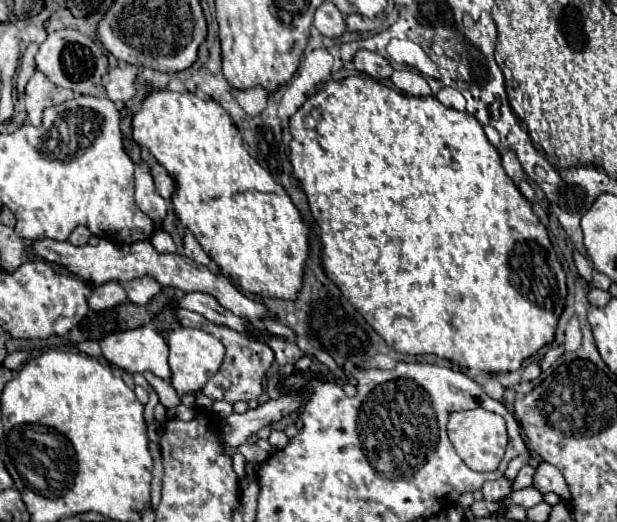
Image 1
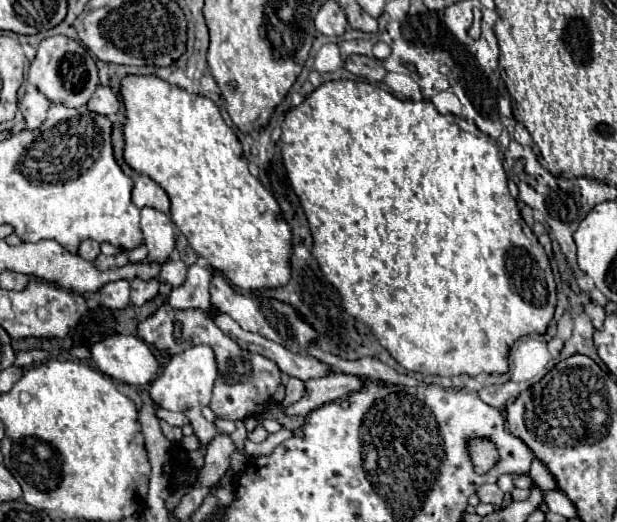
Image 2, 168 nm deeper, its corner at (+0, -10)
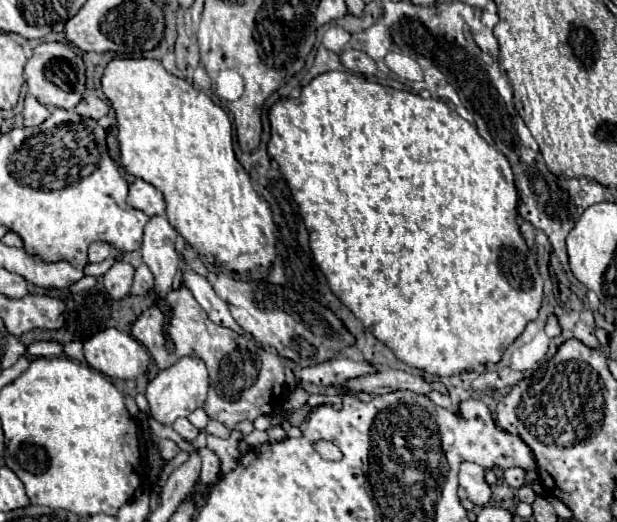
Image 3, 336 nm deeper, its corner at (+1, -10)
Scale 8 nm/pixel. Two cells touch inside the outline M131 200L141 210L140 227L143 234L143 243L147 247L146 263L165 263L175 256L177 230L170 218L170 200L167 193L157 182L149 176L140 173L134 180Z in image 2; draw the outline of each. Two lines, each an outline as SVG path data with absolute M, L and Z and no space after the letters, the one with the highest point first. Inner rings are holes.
M142 173L134 180L131 200L139 209L154 208L163 214L170 215L170 200L167 193L157 182Z
M141 208L140 227L147 247L146 263L165 263L175 256L177 230L170 215L154 208Z

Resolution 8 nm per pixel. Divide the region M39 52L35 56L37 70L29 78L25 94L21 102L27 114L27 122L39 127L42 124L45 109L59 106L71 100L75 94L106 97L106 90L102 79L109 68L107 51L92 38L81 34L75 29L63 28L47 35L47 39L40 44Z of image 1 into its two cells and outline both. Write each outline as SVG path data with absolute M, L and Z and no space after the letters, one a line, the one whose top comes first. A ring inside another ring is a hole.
M63 28L49 33L38 50L39 52L35 56L36 67L53 84L69 88L78 95L106 97L102 79L110 68L107 51L102 48L99 42L93 41L92 38L75 29Z
M35 70L28 80L21 102L25 102L22 108L26 111L27 122L32 126L42 124L45 109L64 104L75 96L73 90L53 84L41 70Z

